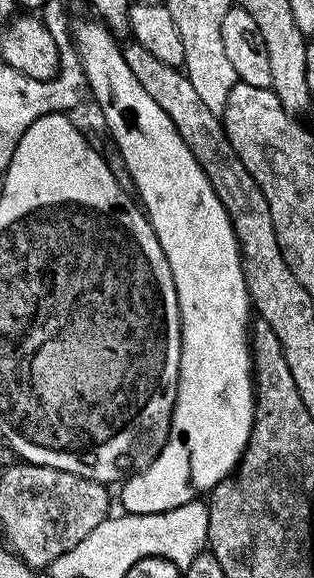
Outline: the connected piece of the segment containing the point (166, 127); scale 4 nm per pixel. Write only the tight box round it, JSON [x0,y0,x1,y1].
[74,21,256,515]

